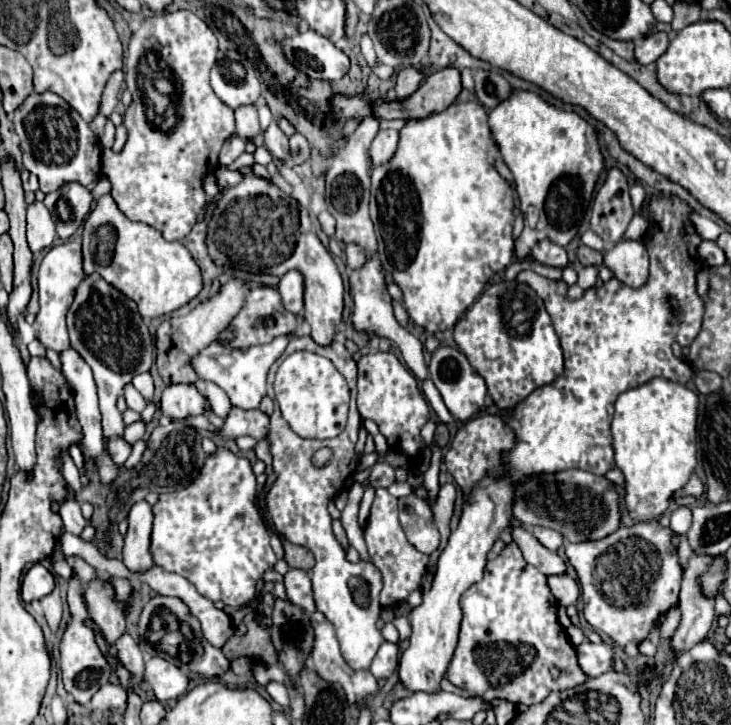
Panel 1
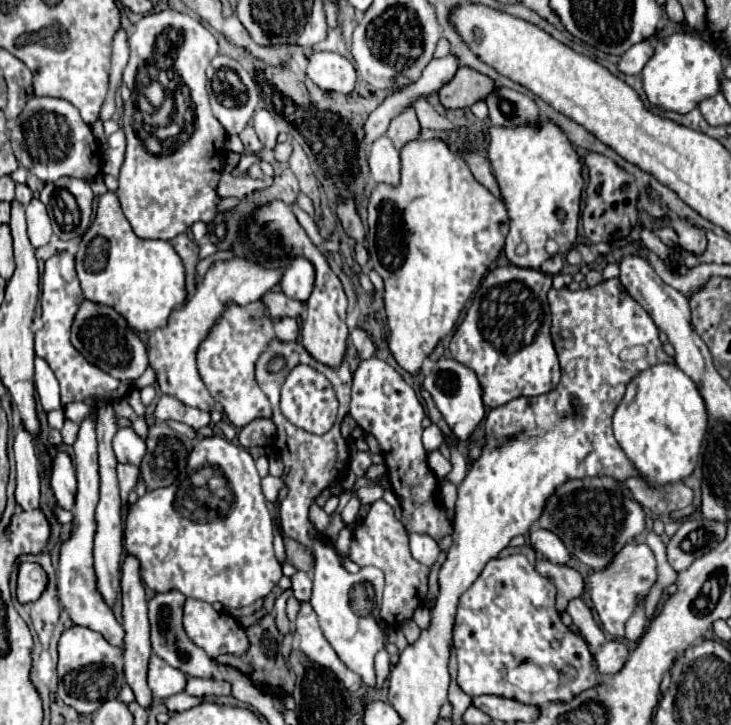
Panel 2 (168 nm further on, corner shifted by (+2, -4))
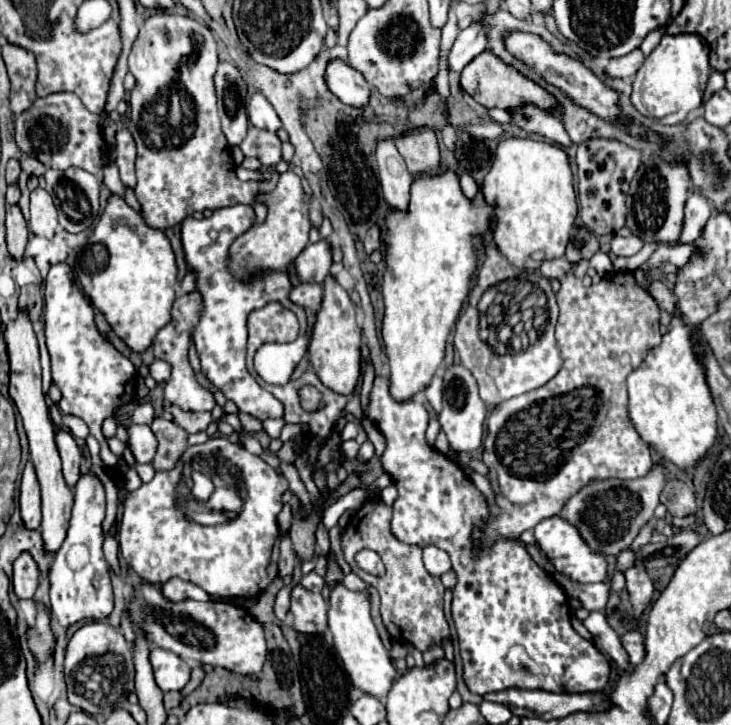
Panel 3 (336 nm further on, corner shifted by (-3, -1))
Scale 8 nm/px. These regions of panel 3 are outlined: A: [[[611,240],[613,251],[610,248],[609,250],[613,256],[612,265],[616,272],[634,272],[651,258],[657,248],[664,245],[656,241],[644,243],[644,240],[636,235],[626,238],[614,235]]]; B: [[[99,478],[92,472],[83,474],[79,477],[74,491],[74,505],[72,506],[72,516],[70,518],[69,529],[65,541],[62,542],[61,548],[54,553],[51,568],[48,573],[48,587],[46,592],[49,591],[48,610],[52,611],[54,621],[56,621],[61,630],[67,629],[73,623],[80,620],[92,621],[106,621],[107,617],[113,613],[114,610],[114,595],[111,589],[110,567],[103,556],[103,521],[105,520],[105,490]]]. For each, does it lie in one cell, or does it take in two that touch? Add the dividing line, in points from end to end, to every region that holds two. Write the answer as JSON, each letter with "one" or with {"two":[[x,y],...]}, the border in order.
{"A":{"two":[[644,243],[632,255],[613,257]]},"B":"one"}

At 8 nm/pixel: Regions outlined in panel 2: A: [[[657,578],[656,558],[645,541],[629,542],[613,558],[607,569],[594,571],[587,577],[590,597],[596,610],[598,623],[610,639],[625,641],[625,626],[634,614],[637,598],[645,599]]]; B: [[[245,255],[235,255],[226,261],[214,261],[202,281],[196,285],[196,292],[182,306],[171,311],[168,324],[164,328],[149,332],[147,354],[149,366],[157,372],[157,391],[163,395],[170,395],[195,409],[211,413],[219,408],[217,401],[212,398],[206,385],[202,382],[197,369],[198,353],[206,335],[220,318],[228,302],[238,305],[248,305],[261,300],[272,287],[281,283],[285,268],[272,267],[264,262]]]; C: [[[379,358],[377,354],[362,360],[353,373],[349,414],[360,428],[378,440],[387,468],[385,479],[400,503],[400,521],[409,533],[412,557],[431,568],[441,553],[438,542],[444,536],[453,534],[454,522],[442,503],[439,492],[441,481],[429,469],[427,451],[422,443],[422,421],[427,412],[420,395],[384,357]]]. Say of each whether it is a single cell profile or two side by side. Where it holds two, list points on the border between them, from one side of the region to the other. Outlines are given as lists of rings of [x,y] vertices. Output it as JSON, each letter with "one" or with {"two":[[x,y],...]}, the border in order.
{"A":"one","B":"one","C":{"two":[[409,534],[411,532],[428,534],[437,542]]}}

